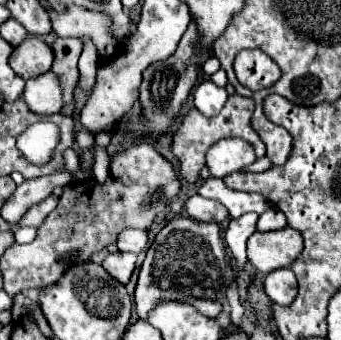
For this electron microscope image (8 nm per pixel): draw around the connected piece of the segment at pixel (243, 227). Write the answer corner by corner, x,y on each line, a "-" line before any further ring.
247,212
247,214
239,216
239,218
231,218
231,222
227,226
225,242
227,242
227,248
231,250
231,256
233,256
233,260
237,262
239,268
241,268
241,264
247,264
245,242
255,232
257,220
259,220
259,214

